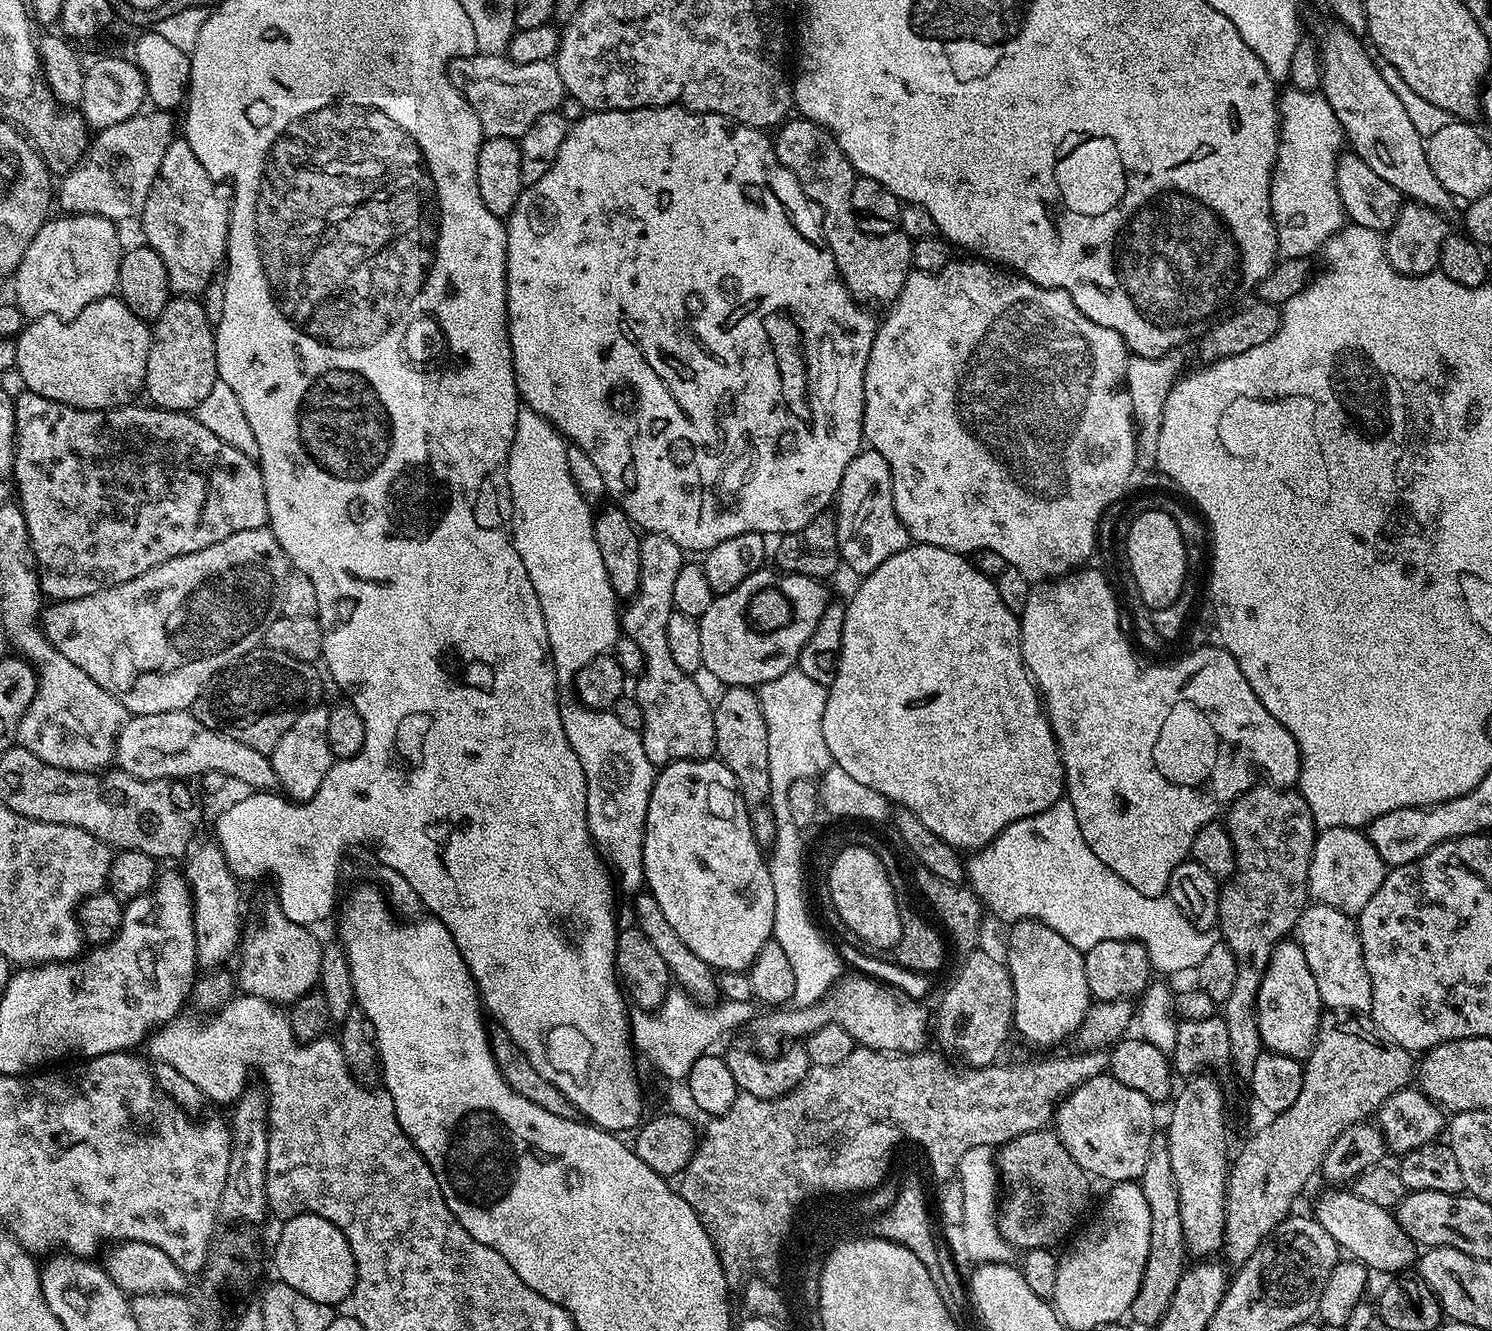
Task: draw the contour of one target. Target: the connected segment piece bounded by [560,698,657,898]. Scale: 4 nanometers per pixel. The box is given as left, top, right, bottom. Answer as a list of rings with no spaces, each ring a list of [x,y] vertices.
[[[571,698],[561,703],[560,717],[566,738],[570,746],[574,746],[578,762],[582,762],[582,774],[586,774],[586,810],[592,839],[610,864],[612,859],[611,867],[619,891],[621,888],[628,898],[635,898],[645,887],[642,842],[646,806],[650,806],[657,769],[650,758],[646,758],[640,732],[630,730],[630,726],[622,726],[611,710],[588,708],[578,699]]]

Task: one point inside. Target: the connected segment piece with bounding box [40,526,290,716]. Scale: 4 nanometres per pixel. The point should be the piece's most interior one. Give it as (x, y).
(154, 642)

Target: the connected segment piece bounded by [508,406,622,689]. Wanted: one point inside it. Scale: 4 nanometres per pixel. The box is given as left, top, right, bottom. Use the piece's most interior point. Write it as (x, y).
(552, 520)

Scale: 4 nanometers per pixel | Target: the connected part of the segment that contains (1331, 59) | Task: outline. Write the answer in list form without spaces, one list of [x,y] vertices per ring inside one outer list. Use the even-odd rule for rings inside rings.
[[[1336,22],[1333,25],[1318,40],[1320,88],[1344,128],[1347,143],[1352,143],[1351,151],[1359,160],[1366,162],[1378,178],[1390,182],[1401,197],[1425,204],[1435,212],[1447,213],[1447,208],[1454,204],[1454,197],[1448,193],[1446,186],[1442,186],[1442,182],[1438,182],[1438,178],[1434,178],[1434,170],[1430,170],[1425,137],[1415,130],[1401,99],[1382,78],[1381,65],[1374,59],[1365,41],[1343,24]]]

